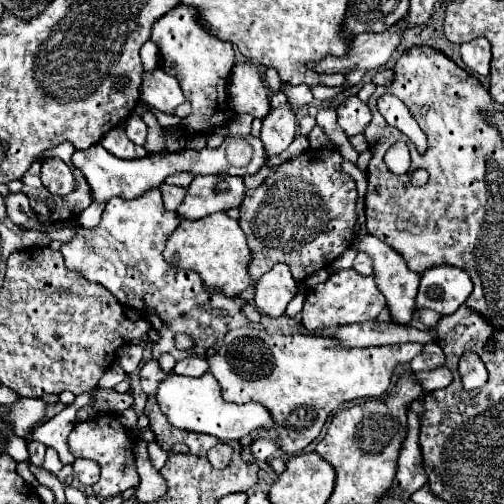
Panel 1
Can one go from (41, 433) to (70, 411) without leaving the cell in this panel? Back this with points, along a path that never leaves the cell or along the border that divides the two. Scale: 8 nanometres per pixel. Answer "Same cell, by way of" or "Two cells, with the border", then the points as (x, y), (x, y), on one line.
Same cell, by way of (55, 424)

